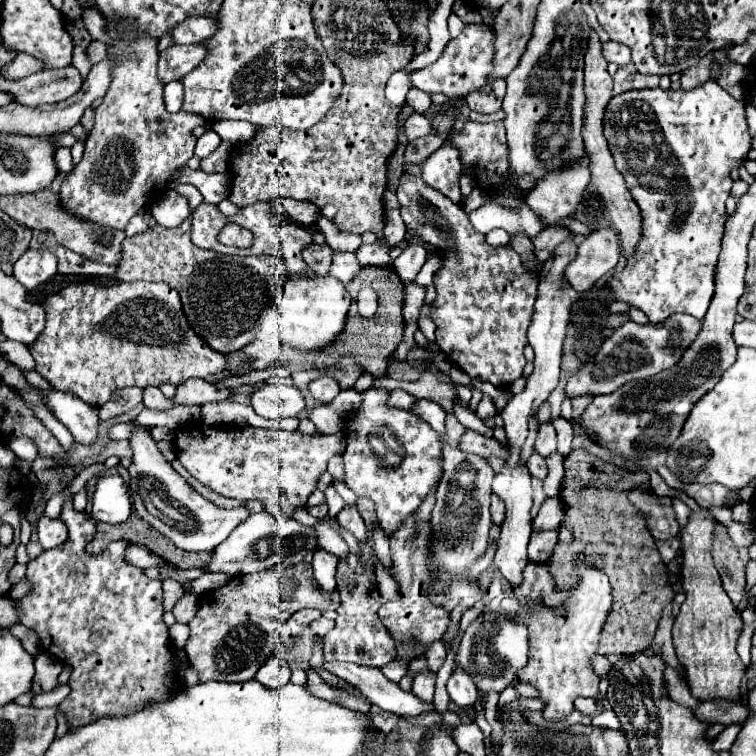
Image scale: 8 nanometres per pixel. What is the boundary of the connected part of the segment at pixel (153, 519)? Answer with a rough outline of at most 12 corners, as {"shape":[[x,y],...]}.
{"shape":[[135,419],[129,493],[183,551],[215,549],[247,509],[197,495]]}

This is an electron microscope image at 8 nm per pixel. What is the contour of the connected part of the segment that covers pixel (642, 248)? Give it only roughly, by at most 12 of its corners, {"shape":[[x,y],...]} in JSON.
{"shape":[[713,79],[611,99],[641,209],[607,279],[651,323],[703,319],[745,101]]}

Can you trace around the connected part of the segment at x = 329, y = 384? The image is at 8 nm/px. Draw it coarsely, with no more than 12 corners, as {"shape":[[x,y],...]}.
{"shape":[[331,375],[309,383],[319,403],[331,403],[341,387]]}

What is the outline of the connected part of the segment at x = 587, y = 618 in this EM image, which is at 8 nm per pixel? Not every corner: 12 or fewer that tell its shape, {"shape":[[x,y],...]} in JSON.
{"shape":[[583,557],[563,617],[541,601],[517,677],[547,719],[599,695],[589,661],[613,595]]}

